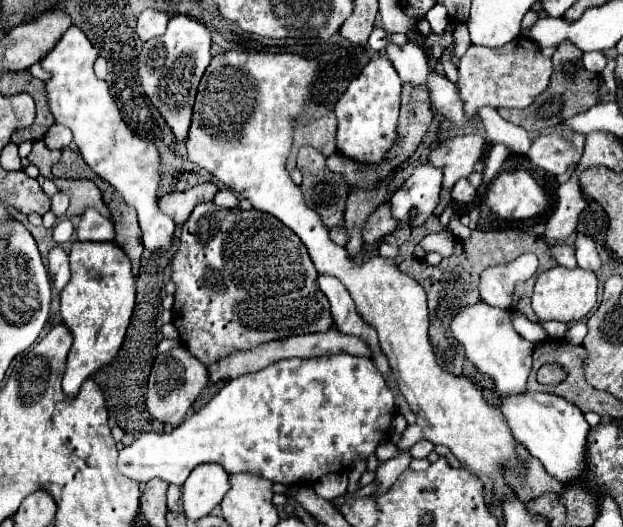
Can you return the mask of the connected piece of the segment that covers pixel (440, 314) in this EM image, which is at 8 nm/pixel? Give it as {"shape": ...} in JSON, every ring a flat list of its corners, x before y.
{"shape":[[474,230,468,240,456,240,454,254,450,258,444,258,438,265,432,266,426,261,412,257,404,260,398,266,399,270,412,276,428,294,428,310,430,310,428,338,434,346,434,352,440,356,440,358,436,358,438,364,444,370,448,370,450,374,462,376,462,362,464,362,464,350,450,334,450,320,458,314,460,308,480,300,480,294,478,294,480,272,488,266,506,264,506,262,514,260,516,256,520,256,520,252,518,252,520,246,522,246,522,252,534,252,540,258,538,272,544,272,544,270,556,266,556,260,550,256,548,244,542,238,520,236,520,232,516,232,516,230,492,230,492,232]]}

